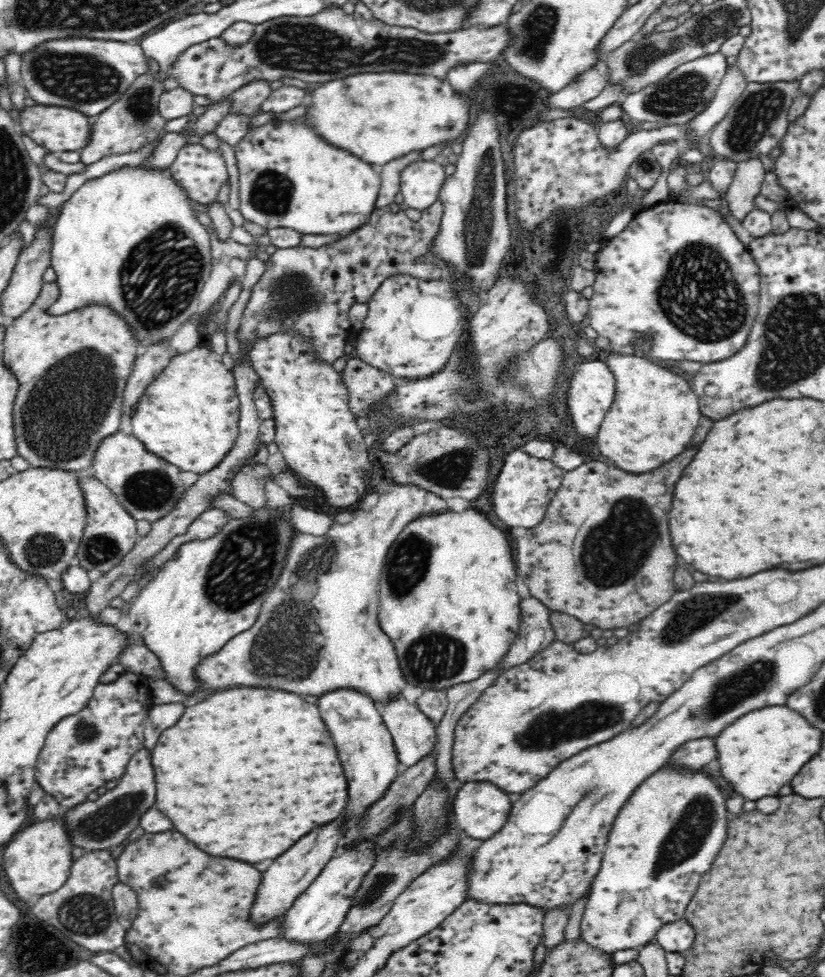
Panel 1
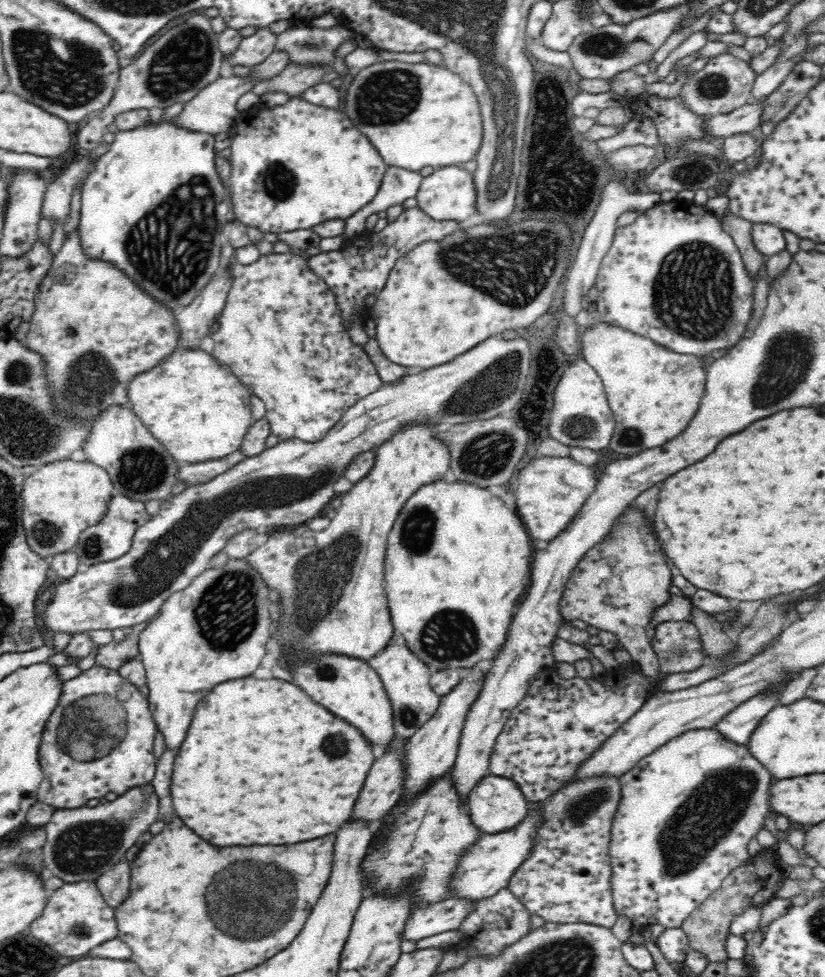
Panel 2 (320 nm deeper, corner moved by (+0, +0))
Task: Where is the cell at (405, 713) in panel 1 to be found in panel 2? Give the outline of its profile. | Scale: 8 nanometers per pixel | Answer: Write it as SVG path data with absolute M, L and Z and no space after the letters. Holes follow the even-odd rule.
M392 636L390 642L376 656L368 658L367 663L380 675L385 686L392 707L395 734L410 738L436 712L440 697L432 690L429 682L429 666L420 658L416 658L407 644L400 644L394 638Z

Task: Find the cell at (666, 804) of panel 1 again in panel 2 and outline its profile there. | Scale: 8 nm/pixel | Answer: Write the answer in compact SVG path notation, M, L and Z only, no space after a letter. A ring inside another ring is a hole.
M714 728L687 730L672 738L658 750L644 757L632 770L618 778L620 783L620 800L614 814L611 826L611 842L609 853L611 856L611 885L614 908L620 915L623 914L631 920L634 933L644 932L647 927L653 924L662 924L667 928L681 928L684 919L699 905L719 889L722 881L738 867L747 865L752 860L748 853L748 845L759 835L759 832L766 829L766 816L770 810L769 790L772 776L770 772L752 756L747 744L736 744L721 735Z

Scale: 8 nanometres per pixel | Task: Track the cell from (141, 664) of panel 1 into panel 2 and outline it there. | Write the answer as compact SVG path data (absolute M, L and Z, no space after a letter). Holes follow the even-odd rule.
M152 619L134 625L129 629L132 634L127 635L127 637L120 643L112 641L106 646L98 648L98 650L96 650L95 664L102 668L117 671L128 658L139 656L137 645L139 635L148 628L150 622L152 622Z

